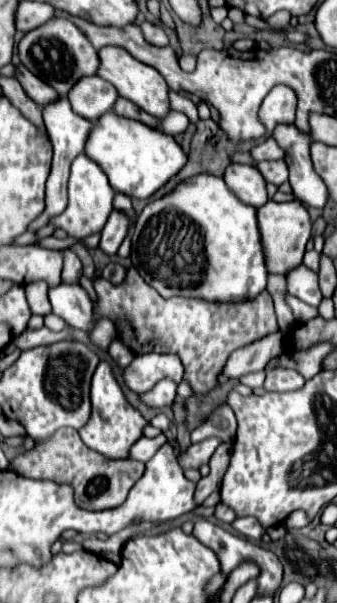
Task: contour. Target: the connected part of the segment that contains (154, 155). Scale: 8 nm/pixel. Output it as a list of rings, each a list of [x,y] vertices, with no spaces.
[[[105,112],[105,116],[95,122],[89,142],[85,142],[85,156],[101,166],[109,178],[109,184],[117,192],[135,198],[149,198],[155,194],[157,188],[175,176],[187,162],[187,156],[173,136],[149,128],[137,120],[125,120],[115,112]]]

